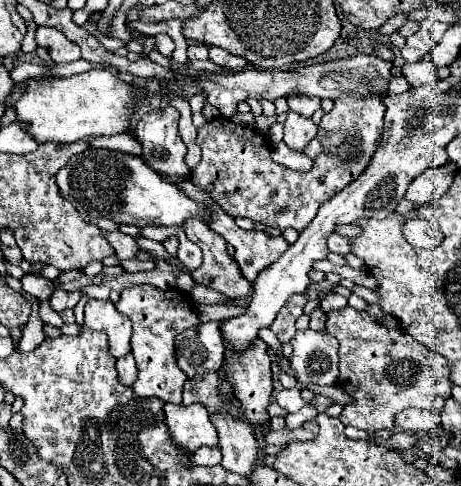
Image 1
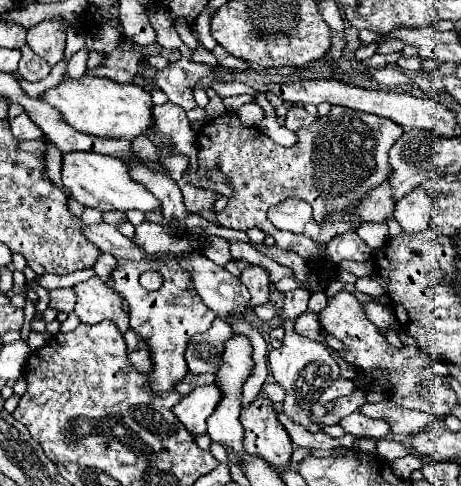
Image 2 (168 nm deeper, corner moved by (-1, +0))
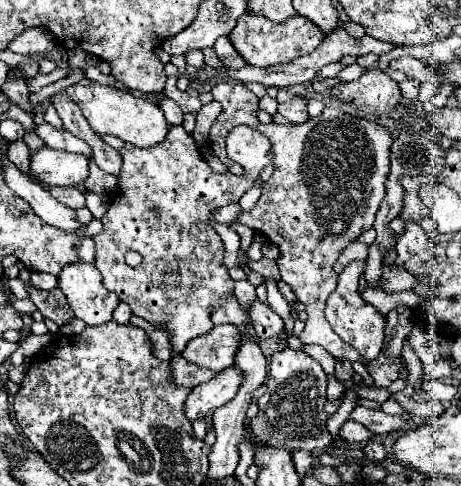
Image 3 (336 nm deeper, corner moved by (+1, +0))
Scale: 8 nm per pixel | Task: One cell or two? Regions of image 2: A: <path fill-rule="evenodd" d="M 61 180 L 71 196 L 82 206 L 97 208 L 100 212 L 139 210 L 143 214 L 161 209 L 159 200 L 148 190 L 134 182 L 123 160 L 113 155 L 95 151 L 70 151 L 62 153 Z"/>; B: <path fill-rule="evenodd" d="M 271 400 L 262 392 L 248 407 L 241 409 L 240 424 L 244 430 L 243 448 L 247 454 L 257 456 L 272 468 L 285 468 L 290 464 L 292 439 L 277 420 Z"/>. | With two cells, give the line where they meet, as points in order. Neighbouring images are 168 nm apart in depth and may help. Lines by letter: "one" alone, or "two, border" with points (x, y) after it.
A: one
B: one

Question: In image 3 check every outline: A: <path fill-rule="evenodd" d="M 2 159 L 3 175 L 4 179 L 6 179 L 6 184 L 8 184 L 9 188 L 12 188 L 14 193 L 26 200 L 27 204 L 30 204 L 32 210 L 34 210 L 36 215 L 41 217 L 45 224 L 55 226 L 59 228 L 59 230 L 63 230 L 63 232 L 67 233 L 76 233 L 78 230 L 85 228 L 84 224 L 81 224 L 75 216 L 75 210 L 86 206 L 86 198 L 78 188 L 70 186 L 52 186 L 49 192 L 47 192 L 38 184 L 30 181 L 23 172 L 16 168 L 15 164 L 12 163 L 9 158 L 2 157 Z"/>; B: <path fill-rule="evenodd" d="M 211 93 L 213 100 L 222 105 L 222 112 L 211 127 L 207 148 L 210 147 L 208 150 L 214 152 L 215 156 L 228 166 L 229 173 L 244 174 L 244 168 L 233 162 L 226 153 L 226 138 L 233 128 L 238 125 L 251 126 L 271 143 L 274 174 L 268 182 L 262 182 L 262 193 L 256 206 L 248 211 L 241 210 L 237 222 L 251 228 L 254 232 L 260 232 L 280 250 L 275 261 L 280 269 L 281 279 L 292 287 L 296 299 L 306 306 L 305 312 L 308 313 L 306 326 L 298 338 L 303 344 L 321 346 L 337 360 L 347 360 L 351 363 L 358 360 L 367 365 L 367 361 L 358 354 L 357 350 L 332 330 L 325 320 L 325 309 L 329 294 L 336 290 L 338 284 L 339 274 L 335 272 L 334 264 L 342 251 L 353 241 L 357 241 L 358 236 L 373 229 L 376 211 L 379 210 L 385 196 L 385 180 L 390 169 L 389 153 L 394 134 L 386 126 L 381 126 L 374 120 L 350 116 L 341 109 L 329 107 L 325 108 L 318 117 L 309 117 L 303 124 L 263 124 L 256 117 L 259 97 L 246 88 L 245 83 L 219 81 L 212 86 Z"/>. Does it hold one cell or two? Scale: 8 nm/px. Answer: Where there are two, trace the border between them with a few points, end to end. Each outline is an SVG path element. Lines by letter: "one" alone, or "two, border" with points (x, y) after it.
A: two, border (49, 191), (58, 201), (74, 211)
B: one

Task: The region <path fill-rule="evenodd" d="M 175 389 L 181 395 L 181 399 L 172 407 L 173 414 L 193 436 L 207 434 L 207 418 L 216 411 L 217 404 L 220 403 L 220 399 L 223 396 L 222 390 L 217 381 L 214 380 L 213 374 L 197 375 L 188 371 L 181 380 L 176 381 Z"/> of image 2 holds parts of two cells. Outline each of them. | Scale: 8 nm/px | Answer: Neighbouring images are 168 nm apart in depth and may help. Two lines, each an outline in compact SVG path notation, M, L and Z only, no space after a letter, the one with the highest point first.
M190 371L184 375L181 380L176 381L175 389L179 392L181 397L186 397L192 390L198 388L198 386L205 386L214 380L213 374L191 374Z
M213 380L181 397L172 407L172 412L193 436L207 434L207 418L216 411L222 396L219 384Z

